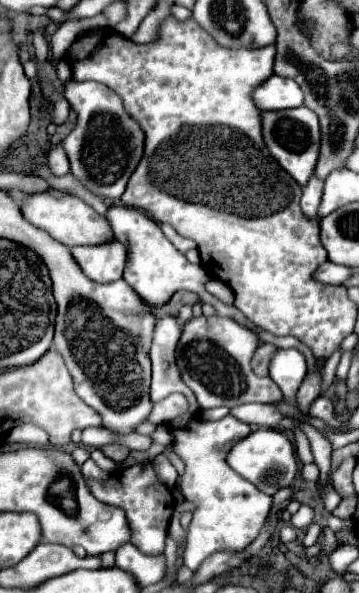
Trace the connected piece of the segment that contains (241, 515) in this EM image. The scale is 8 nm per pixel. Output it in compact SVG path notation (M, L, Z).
M186 414L186 416L180 416L180 418L172 420L170 428L172 428L172 434L174 434L174 452L186 462L186 472L180 478L180 490L182 490L186 500L196 504L194 518L192 518L192 524L188 528L184 564L188 568L198 568L204 558L208 558L210 554L214 554L218 550L242 550L242 548L246 548L258 536L258 532L260 532L260 528L262 528L262 524L264 524L264 520L270 512L272 496L262 494L252 482L248 482L246 478L236 474L226 462L226 456L228 456L230 448L252 432L252 428L248 424L236 420L230 414L216 420L216 422L202 420L202 418L192 418L190 420L190 416Z

